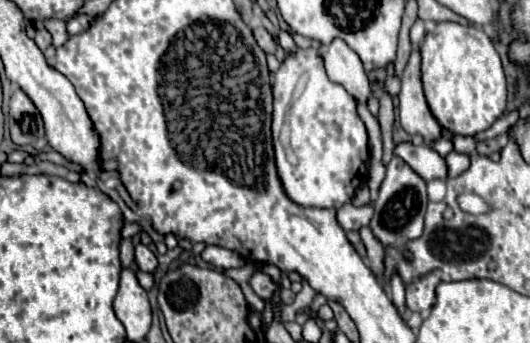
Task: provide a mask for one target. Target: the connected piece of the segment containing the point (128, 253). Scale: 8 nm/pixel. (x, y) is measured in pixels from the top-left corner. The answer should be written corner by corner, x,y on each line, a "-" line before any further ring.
130,238
122,240
122,244
120,244
120,264
122,264
122,268
130,268
134,264
134,246
132,246

